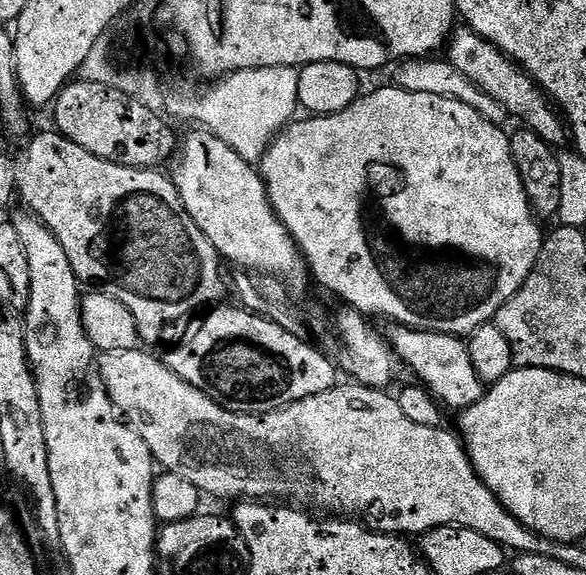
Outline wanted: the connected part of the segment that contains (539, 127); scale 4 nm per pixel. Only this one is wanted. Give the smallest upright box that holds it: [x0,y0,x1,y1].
[444,27,567,147]

